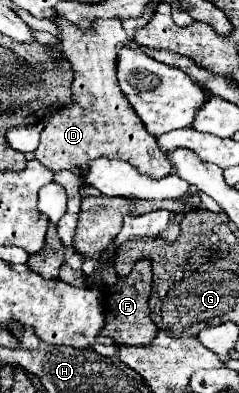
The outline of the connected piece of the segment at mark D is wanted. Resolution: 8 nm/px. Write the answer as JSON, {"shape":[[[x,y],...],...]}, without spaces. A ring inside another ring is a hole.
{"shape":[[[54,18],[54,22],[64,34],[62,52],[74,70],[74,104],[46,116],[36,158],[54,172],[70,170],[76,176],[86,176],[90,162],[96,158],[116,158],[130,162],[140,174],[152,176],[154,180],[168,176],[172,166],[166,154],[158,148],[156,138],[146,132],[144,124],[140,124],[140,118],[122,96],[116,80],[118,44],[128,42],[120,20],[96,20],[90,32],[80,32],[74,24],[68,24],[60,18]]]}

